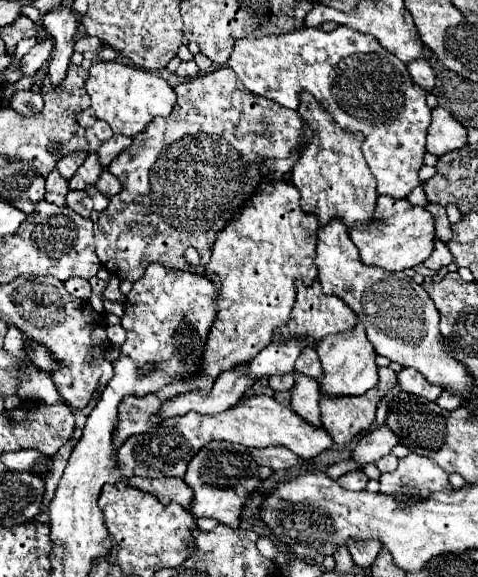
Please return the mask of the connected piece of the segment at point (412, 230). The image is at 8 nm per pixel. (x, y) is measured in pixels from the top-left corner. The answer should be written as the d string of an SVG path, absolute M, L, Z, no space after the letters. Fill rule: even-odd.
M381 195L377 199L375 215L379 221L377 225L357 223L357 227L351 227L349 231L351 241L357 245L359 259L363 263L387 271L403 271L423 263L429 257L435 239L433 239L433 217L425 207L413 207L407 199L389 199Z

